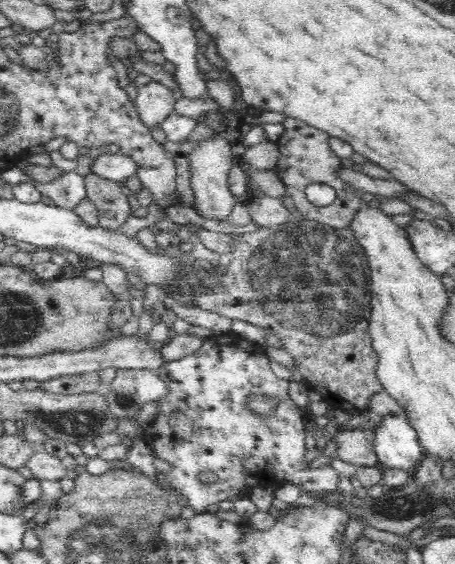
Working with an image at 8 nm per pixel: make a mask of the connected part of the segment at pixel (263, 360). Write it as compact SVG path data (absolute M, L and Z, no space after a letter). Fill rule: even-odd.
M233 331L219 335L211 335L195 353L187 354L177 361L169 361L157 369L157 374L167 384L167 399L159 401L159 415L151 429L145 431L145 442L153 449L155 455L170 463L169 477L165 481L171 483L180 495L189 502L195 513L205 512L211 503L219 503L223 499L241 499L253 487L279 487L277 483L297 483L301 491L311 496L325 496L337 492L337 483L341 475L334 466L307 469L305 463L305 425L303 415L289 396L289 382L280 379L269 368L269 359L260 346L239 336ZM251 379L259 379L261 385L253 385ZM250 394L267 394L274 399L274 408L268 416L257 416L245 406ZM203 471L213 471L217 475L217 483L204 483L199 478Z

